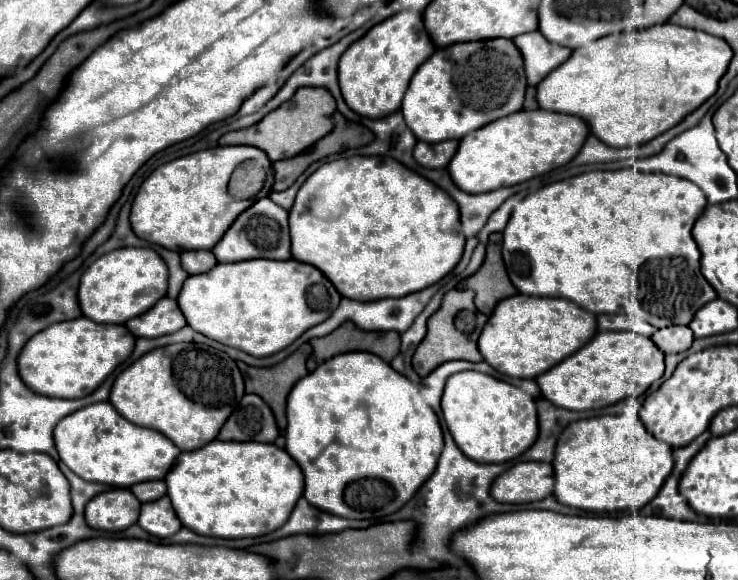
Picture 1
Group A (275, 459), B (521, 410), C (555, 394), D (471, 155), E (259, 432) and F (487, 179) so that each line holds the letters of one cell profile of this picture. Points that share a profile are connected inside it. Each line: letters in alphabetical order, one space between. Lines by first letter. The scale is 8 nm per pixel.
A
B
C
D F
E

